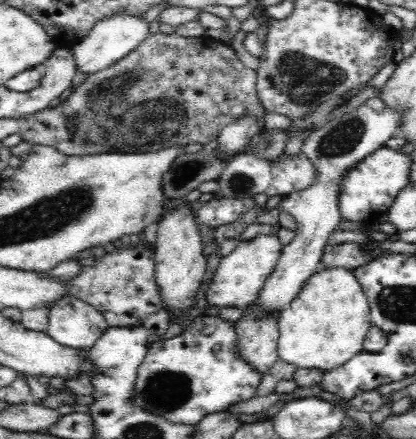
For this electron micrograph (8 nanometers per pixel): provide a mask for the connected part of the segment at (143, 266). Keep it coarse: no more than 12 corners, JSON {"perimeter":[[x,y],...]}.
{"perimeter":[[148,242],[84,266],[70,297],[110,328],[163,307]]}

